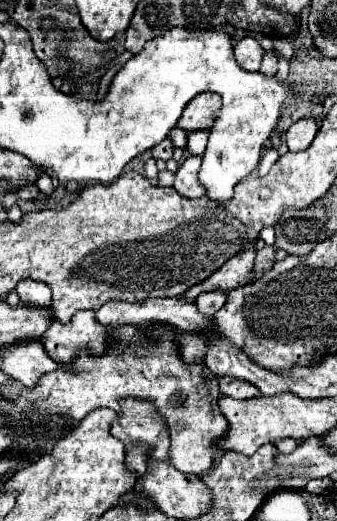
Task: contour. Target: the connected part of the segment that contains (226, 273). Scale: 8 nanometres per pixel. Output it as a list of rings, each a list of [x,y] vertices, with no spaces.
[[[252,248],[236,254],[232,260],[222,264],[212,276],[208,276],[208,280],[202,280],[200,284],[188,288],[188,292],[184,292],[184,300],[194,302],[204,292],[230,292],[238,286],[244,286],[252,278],[250,272],[254,266],[254,256],[256,250]]]

